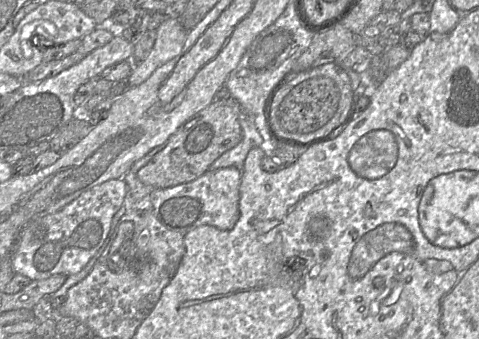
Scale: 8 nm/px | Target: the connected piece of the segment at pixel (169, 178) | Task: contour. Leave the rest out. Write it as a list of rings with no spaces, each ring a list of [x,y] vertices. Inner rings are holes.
[[[232,97],[214,100],[169,137],[162,150],[138,171],[139,180],[154,189],[161,189],[197,179],[218,157],[242,140],[241,112],[239,103]]]

